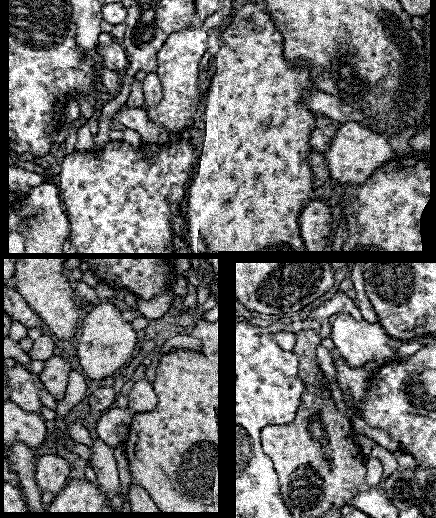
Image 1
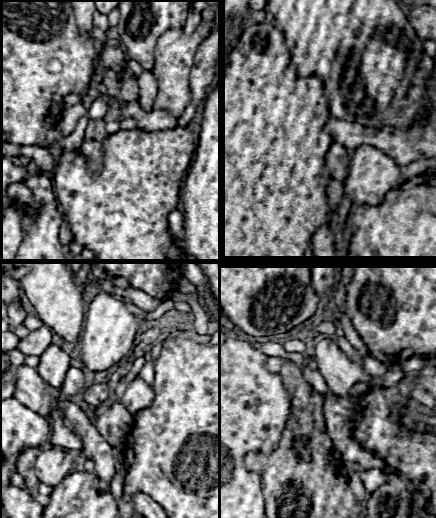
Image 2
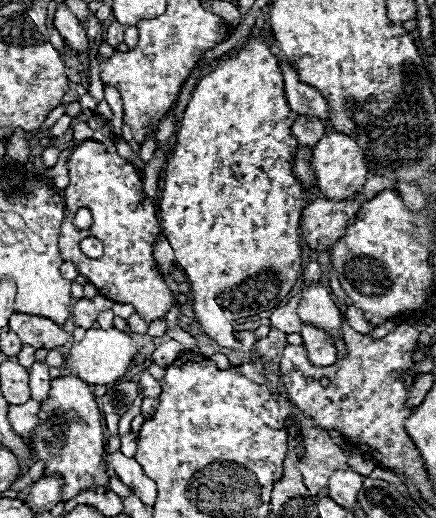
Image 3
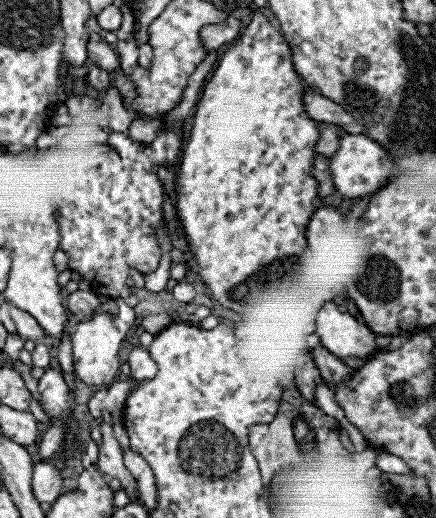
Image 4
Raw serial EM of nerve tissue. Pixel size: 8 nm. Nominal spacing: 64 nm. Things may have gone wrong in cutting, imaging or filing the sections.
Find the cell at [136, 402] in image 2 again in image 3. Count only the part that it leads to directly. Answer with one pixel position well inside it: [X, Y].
[150, 387]

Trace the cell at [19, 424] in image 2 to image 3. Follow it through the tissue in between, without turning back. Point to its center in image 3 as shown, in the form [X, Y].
[24, 419]

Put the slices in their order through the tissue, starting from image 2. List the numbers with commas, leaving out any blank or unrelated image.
2, 1, 4, 3

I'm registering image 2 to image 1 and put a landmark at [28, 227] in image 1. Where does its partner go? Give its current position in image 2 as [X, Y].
[23, 218]

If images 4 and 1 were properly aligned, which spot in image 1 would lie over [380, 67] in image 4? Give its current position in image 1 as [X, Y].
[373, 57]

